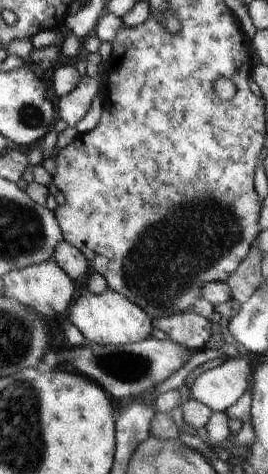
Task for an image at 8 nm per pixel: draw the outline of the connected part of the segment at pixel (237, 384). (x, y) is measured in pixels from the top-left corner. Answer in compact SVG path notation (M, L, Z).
M226 358L220 366L202 372L191 385L191 397L214 412L225 412L251 387L252 370L245 359Z

